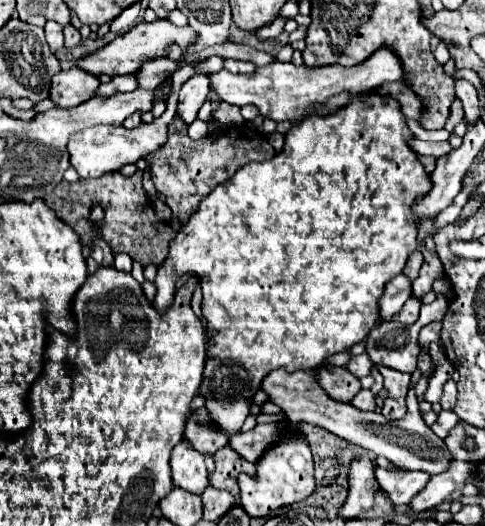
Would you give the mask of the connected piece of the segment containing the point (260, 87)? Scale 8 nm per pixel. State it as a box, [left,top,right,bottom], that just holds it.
[211,48,405,122]

